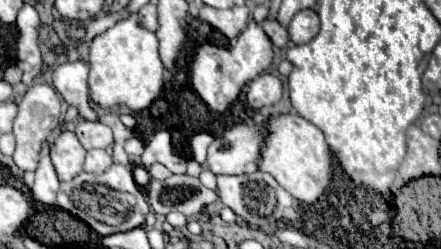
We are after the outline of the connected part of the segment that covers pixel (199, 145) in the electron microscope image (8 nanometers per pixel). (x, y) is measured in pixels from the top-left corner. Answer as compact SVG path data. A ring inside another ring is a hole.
M199 133L199 135L195 135L193 139L191 139L191 147L193 147L193 153L195 153L195 159L203 165L205 163L205 149L209 147L209 143L213 141L213 137L211 135L207 135L207 133Z

